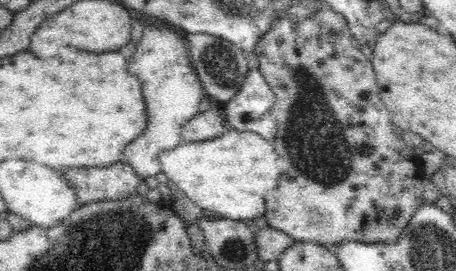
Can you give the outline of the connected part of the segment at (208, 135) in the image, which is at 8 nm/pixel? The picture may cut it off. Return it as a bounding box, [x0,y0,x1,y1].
[181,109,227,143]

